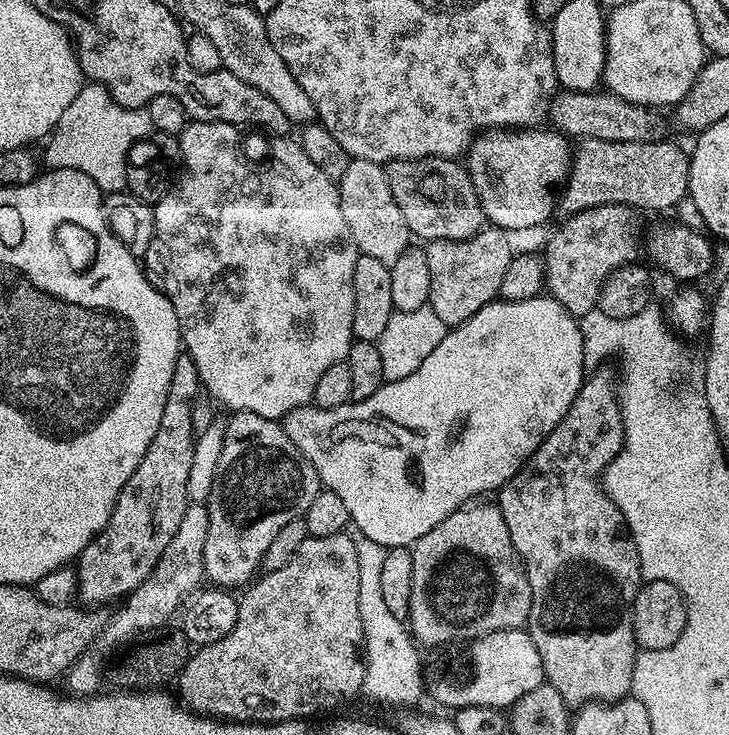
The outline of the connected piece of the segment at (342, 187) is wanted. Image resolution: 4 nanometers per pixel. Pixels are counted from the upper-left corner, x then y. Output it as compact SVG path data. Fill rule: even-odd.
M353 160L346 166L346 174L338 181L342 215L346 217L346 226L350 226L350 234L354 234L356 249L362 256L378 258L378 262L392 265L398 257L410 247L410 233L406 226L406 218L402 218L402 210L398 210L398 202L394 202L394 194L390 191L388 170L385 165Z

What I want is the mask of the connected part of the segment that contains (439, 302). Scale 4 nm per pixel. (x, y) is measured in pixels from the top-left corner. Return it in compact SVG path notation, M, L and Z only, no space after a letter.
M485 226L468 240L430 240L424 253L430 265L430 298L427 307L442 318L442 322L455 326L466 322L482 306L492 303L500 295L502 278L514 255L513 237L505 229Z

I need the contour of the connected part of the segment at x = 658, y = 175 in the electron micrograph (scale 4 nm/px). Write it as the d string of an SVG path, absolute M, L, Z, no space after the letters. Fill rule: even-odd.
M664 138L646 142L606 142L605 140L579 141L572 153L572 164L568 167L568 179L562 185L558 196L559 211L564 214L590 210L599 204L627 204L633 209L653 208L660 212L663 208L675 209L681 198L688 195L688 162L687 151L683 152L676 144L667 144Z

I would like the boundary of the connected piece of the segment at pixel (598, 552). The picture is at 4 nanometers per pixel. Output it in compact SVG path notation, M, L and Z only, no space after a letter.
M600 366L585 379L570 410L540 444L540 449L520 467L518 474L498 489L498 507L506 518L510 542L520 555L530 582L530 614L526 631L538 646L545 681L562 694L570 706L625 699L631 693L638 649L632 629L632 604L642 583L640 559L624 523L624 515L604 493L600 479L608 463L624 447L618 376Z

